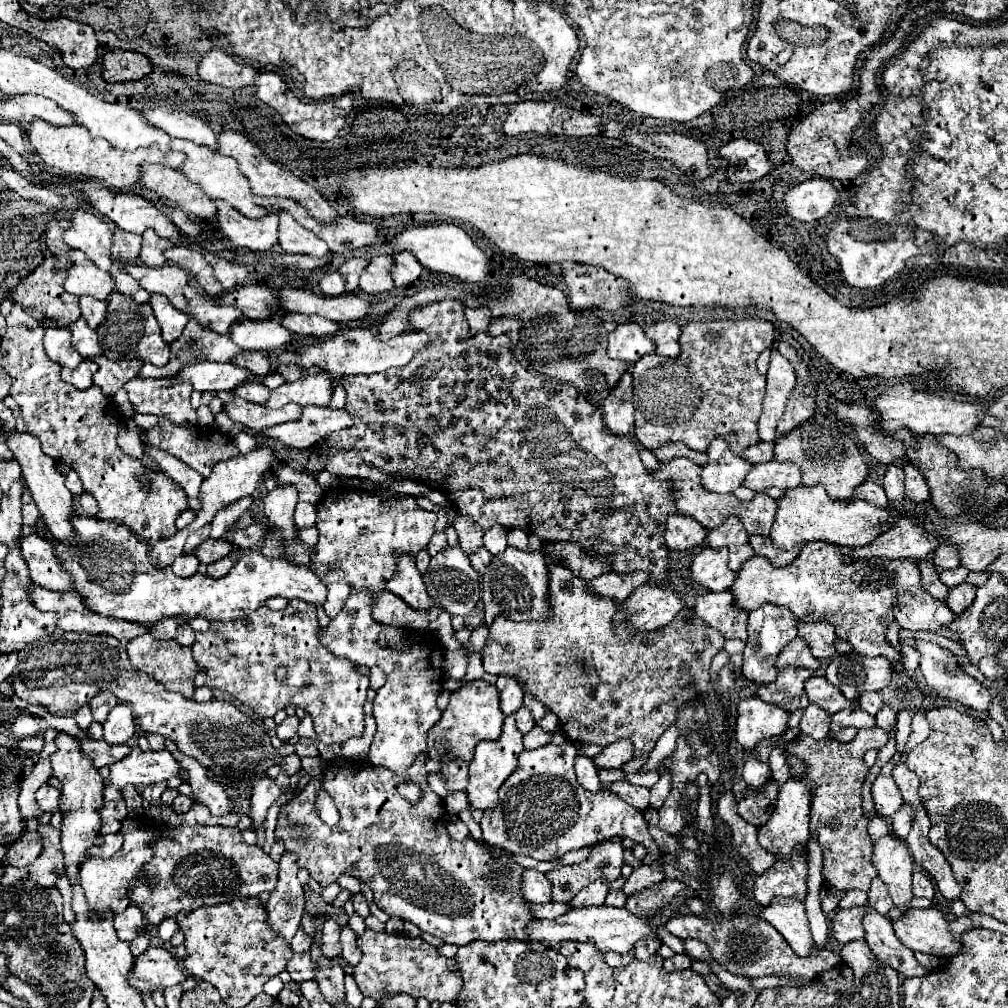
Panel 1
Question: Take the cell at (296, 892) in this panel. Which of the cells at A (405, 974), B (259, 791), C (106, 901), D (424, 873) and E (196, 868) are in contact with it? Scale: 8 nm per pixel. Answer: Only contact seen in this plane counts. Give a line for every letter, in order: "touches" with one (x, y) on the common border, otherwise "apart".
A: apart
B: apart
C: apart
D: touches (296, 856)
E: touches (277, 876)

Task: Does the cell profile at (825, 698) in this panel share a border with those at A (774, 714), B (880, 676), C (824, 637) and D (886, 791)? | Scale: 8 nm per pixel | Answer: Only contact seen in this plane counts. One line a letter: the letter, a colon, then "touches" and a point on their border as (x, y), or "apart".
A: apart
B: touches (838, 688)
C: apart
D: apart

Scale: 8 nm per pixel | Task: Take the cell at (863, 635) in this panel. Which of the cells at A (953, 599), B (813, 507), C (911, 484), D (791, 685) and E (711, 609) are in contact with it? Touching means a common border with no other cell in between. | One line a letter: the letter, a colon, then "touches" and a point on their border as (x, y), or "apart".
A: apart
B: touches (825, 543)
C: apart
D: apart
E: touches (732, 603)

